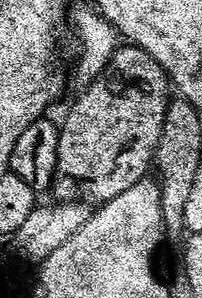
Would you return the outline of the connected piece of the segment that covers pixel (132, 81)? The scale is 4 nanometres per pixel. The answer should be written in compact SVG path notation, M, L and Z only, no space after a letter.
M117 45L101 74L87 83L80 99L59 123L57 171L85 182L96 200L126 192L149 173L170 101L170 79L141 46Z

